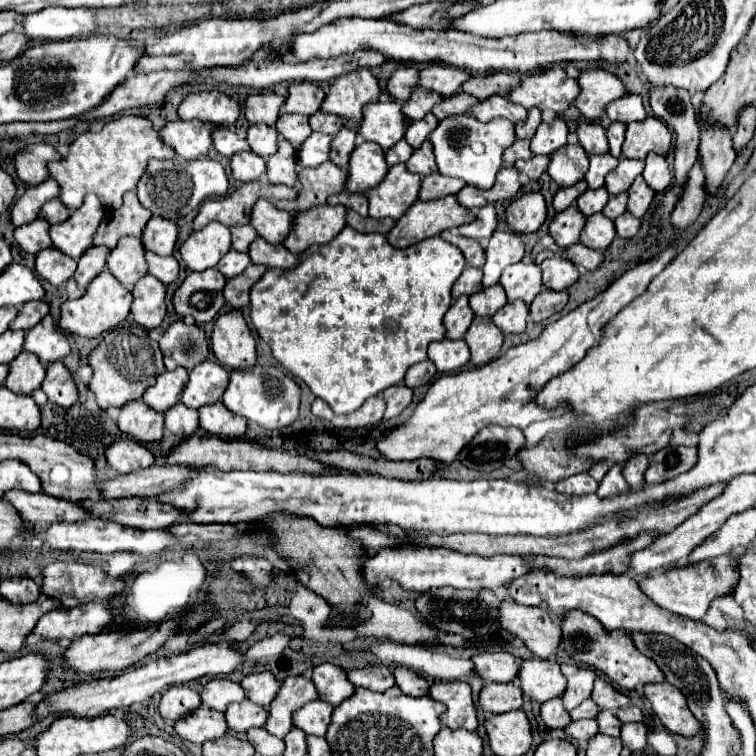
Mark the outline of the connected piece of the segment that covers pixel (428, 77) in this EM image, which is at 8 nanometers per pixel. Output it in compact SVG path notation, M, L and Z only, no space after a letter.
M431 64L425 70L421 70L419 86L425 90L433 90L443 94L445 98L455 96L461 92L461 84L469 80L471 74L465 72L463 68L453 68L453 66L441 66L441 64Z

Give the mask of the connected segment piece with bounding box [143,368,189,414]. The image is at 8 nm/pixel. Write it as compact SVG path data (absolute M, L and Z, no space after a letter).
M177 368L173 372L163 372L157 376L157 384L151 386L143 400L157 412L165 414L171 406L175 406L181 398L181 392L185 388L185 380L189 380L189 372L185 368Z

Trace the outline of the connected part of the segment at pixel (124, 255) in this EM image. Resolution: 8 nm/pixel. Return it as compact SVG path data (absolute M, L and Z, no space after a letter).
M127 236L121 238L117 248L111 250L107 258L107 270L125 286L133 288L139 278L147 274L147 262L145 262L145 246L139 238Z

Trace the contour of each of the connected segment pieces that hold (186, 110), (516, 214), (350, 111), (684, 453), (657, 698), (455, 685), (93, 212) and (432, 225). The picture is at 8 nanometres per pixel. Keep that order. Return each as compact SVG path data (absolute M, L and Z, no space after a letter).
M199 92L183 98L179 106L181 120L201 120L215 126L235 124L241 114L239 104L223 92Z
M529 192L515 198L507 208L507 224L517 234L537 232L547 220L545 198L539 192Z
M357 68L355 72L349 72L333 82L321 110L337 114L345 120L355 118L355 122L361 122L363 106L377 102L379 94L381 88L377 78L367 68Z
M671 444L669 448L663 448L653 454L649 468L645 472L645 482L647 484L661 484L665 480L671 480L697 462L697 448L689 446L675 446Z
M647 684L645 696L669 732L681 736L695 736L701 732L701 724L691 716L685 696L671 684Z
M435 682L431 684L429 696L447 706L447 712L441 716L441 722L449 728L465 728L475 732L477 710L471 698L471 686L467 682Z
M89 194L79 210L71 214L71 218L63 224L51 226L53 246L63 254L79 260L81 254L93 246L93 236L105 216L105 206L97 196Z
M445 196L441 200L421 202L417 200L409 212L397 220L387 240L395 248L407 248L425 238L439 236L443 230L457 228L475 218L475 212L463 208L455 196Z

